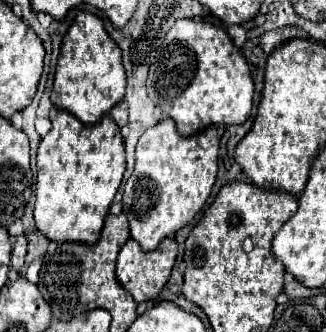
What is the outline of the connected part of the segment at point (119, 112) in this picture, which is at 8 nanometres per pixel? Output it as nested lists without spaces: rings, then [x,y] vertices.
[[[119,102],[119,104],[109,112],[109,116],[115,120],[115,124],[117,124],[119,128],[123,128],[123,126],[127,124],[127,104]]]

